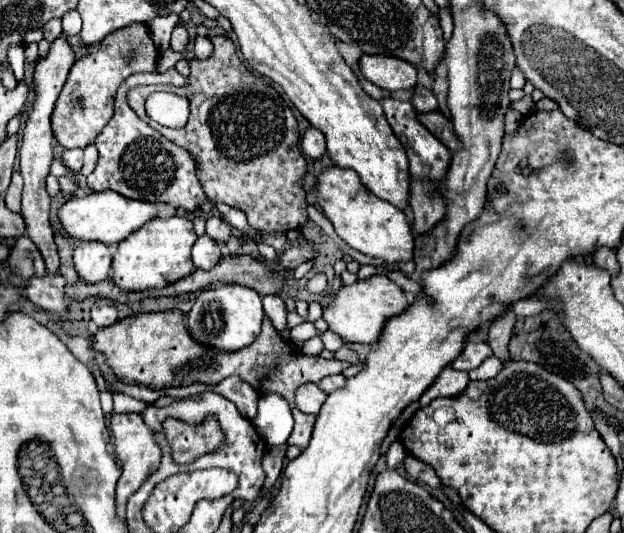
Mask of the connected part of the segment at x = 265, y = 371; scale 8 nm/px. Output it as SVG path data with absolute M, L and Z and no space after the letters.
M179 309L159 311L159 313L137 313L133 317L125 317L117 321L111 327L99 329L93 337L93 347L105 353L119 381L129 385L145 385L145 387L159 387L159 389L167 389L171 385L183 387L193 383L217 385L229 375L239 375L259 395L279 393L281 397L285 397L295 417L295 431L289 437L289 445L297 445L305 449L311 439L315 415L305 415L297 411L293 403L295 389L303 383L309 383L309 381L317 383L327 375L343 373L343 369L347 369L349 363L337 361L337 359L313 357L313 355L305 355L297 351L289 341L285 343L281 333L271 325L269 317L265 317L259 337L251 345L247 345L247 349L239 349L235 353L213 351L207 345L199 345L199 341L195 341L191 333L187 333L187 325L183 323L183 319L185 315Z

